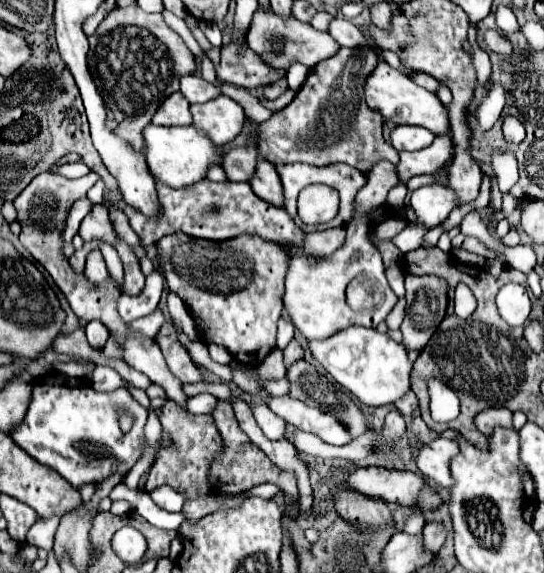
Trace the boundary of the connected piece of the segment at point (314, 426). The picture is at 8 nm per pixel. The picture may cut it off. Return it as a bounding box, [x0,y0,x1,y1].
[267,397,353,445]

